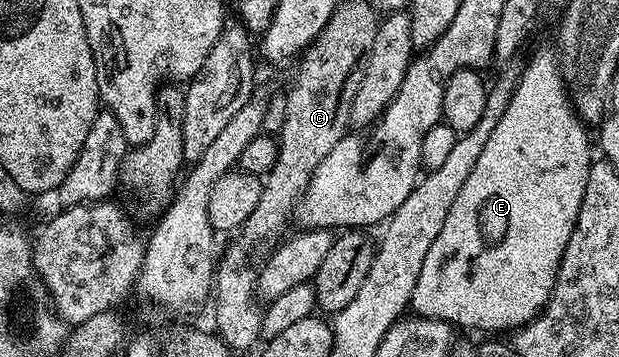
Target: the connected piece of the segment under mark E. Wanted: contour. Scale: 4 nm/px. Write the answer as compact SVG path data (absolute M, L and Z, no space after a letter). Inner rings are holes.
M538 50L523 66L502 119L495 124L474 171L458 192L438 239L422 262L410 306L415 316L437 317L453 327L477 325L489 329L489 334L500 335L503 329L524 328L539 315L552 294L560 260L582 207L582 195L586 195L594 145L588 142L584 129L585 122L577 117L560 73L559 56L553 50Z

